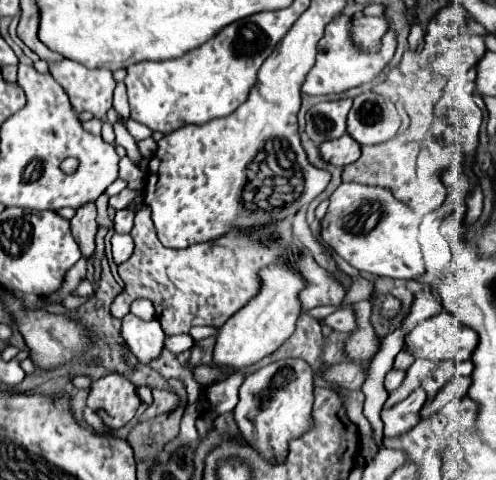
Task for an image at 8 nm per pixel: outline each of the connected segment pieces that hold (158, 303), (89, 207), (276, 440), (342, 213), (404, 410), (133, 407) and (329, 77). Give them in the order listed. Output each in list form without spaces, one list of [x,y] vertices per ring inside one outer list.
[[[142,205],[134,217],[132,239],[136,243],[132,257],[118,265],[118,273],[126,287],[114,299],[112,315],[122,319],[129,313],[130,303],[134,299],[152,299],[156,307],[156,319],[160,321],[166,335],[190,333],[190,327],[196,325],[220,327],[236,311],[240,311],[244,303],[258,295],[262,287],[262,267],[276,265],[280,261],[286,261],[306,281],[306,287],[298,295],[302,309],[312,309],[318,305],[340,305],[348,293],[348,287],[342,285],[330,271],[322,269],[314,257],[294,239],[292,223],[288,219],[274,221],[264,227],[232,227],[218,241],[198,243],[186,249],[166,249],[156,237],[148,205]]]
[[[86,203],[84,207],[76,209],[76,215],[72,217],[72,235],[80,245],[80,251],[84,257],[92,257],[94,253],[94,239],[96,239],[96,205]]]
[[[296,357],[286,361],[276,361],[260,371],[252,373],[240,385],[240,401],[234,409],[234,419],[242,431],[242,435],[272,463],[284,459],[288,451],[288,441],[304,435],[314,427],[312,419],[312,395],[314,389],[314,371],[312,367]]]
[[[354,181],[340,183],[340,187],[330,195],[330,205],[322,219],[322,237],[342,259],[346,259],[358,271],[392,279],[416,279],[426,273],[422,261],[422,249],[418,243],[416,215],[384,187],[362,185]]]
[[[418,387],[412,391],[402,403],[394,405],[392,409],[382,411],[382,421],[384,421],[384,435],[394,437],[410,431],[418,421],[418,411],[426,403],[426,391],[424,387]]]
[[[110,373],[94,381],[86,403],[96,411],[106,427],[122,429],[136,415],[140,399],[130,379],[118,373]]]
[[[341,13],[334,18],[324,31],[324,36],[318,42],[316,63],[310,69],[310,73],[306,75],[306,81],[302,85],[302,93],[308,95],[334,95],[334,93],[342,93],[348,91],[352,87],[370,83],[394,57],[396,51],[396,33],[392,29],[388,29],[388,33],[384,35],[384,47],[380,53],[376,55],[366,55],[356,51],[356,45],[352,43],[350,37],[350,17]]]

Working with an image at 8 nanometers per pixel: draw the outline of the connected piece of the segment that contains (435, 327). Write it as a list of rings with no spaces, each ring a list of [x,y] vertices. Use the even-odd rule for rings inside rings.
[[[442,311],[422,323],[418,323],[408,335],[406,335],[406,345],[404,349],[408,353],[412,353],[414,357],[422,357],[422,359],[430,359],[434,363],[442,361],[442,359],[450,359],[454,363],[460,363],[460,361],[466,361],[470,359],[474,347],[478,343],[478,335],[470,329],[470,327],[464,327],[452,313],[448,311]]]

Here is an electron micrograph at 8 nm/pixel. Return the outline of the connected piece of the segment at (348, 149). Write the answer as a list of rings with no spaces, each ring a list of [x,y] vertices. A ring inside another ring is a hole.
[[[342,135],[340,139],[324,141],[318,149],[320,149],[320,157],[326,163],[332,163],[338,167],[346,167],[360,157],[360,145],[348,135]]]

